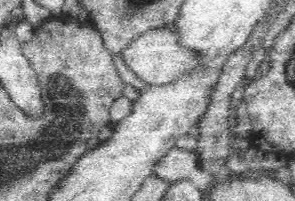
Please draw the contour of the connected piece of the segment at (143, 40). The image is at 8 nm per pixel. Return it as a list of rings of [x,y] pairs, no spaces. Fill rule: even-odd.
[[[164,26],[148,30],[133,42],[129,42],[127,48],[121,52],[120,60],[123,60],[123,64],[132,72],[132,76],[141,79],[147,85],[169,84],[181,78],[187,70],[197,66],[195,53],[181,47],[181,43],[177,41],[177,33]]]

